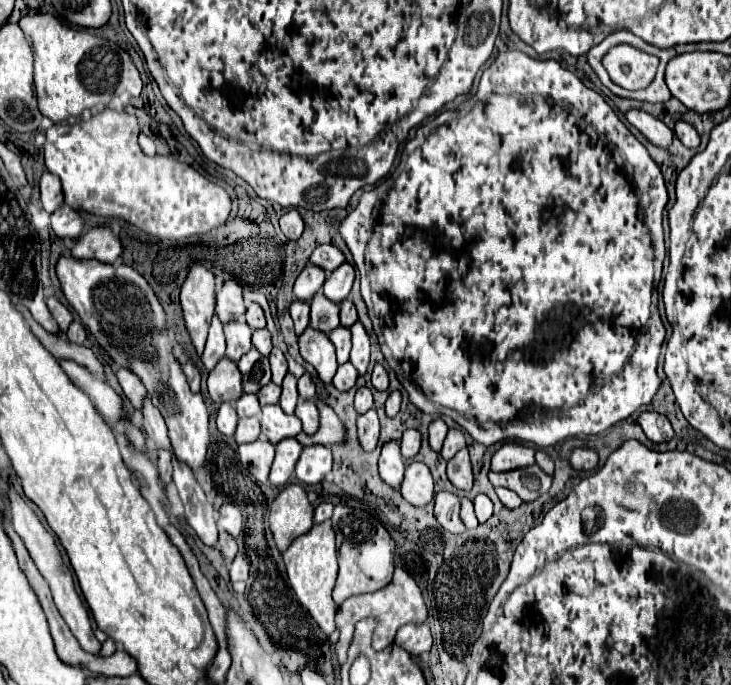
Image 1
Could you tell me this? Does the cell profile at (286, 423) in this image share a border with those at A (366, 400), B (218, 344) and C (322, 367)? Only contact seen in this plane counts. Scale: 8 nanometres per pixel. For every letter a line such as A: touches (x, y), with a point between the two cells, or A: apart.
A: apart
B: apart
C: apart

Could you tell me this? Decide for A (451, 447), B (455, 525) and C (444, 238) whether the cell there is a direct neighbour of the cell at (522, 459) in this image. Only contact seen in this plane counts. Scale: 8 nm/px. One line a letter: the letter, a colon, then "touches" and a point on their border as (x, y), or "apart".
A: apart
B: apart
C: touches (519, 442)

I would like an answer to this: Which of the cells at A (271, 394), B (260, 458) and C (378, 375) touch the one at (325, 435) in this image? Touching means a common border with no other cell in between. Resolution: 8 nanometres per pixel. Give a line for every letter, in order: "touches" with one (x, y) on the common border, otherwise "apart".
A: apart
B: apart
C: apart

